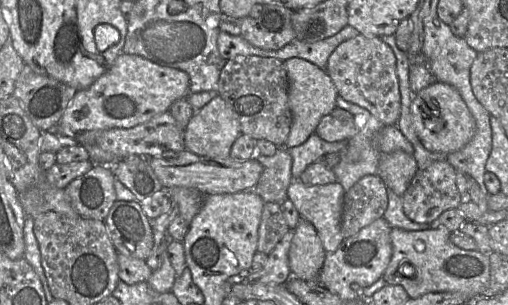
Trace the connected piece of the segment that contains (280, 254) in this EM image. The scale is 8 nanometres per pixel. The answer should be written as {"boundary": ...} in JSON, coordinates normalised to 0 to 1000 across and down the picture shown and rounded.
{"boundary":[[[569,751],[541,813],[528,833],[520,875],[508,889],[482,895],[490,928],[561,934],[571,915],[569,816],[579,770],[579,751]]]}

